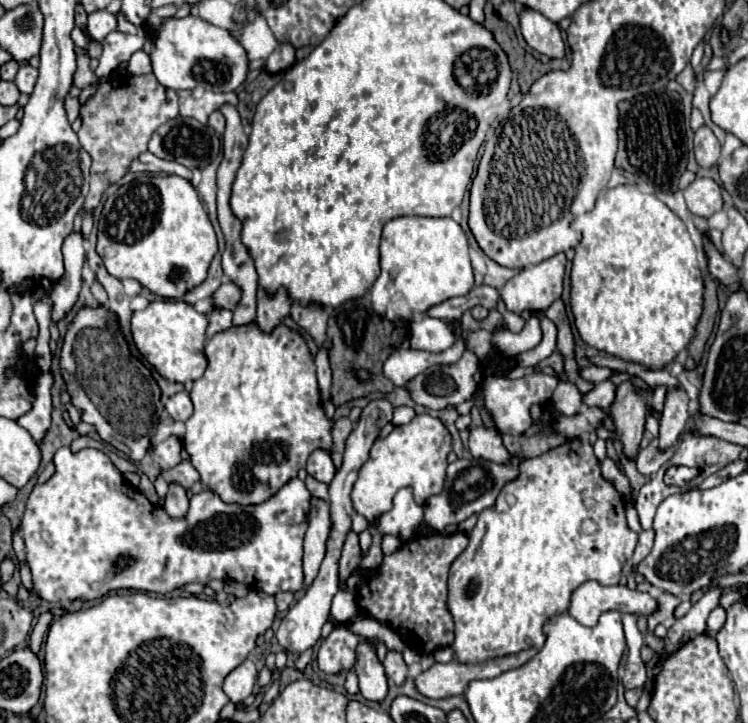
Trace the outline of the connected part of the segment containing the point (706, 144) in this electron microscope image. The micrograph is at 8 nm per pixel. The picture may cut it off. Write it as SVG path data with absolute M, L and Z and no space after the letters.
M700 127L700 131L696 131L694 155L696 155L696 161L700 167L704 167L704 169L714 167L720 159L720 149L722 149L720 141L708 127Z

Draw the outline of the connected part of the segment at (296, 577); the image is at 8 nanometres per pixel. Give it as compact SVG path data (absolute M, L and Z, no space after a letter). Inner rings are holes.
M62 447L56 451L54 455L54 465L56 465L56 473L52 475L50 481L46 481L44 485L34 487L28 503L26 503L26 515L22 517L20 523L20 535L26 543L26 559L32 571L32 579L34 579L34 589L36 595L54 603L54 601L64 601L64 599L100 599L104 597L108 591L116 591L116 589L138 589L138 591L152 591L152 593L170 593L186 583L210 583L212 579L232 579L238 583L246 583L252 589L262 589L268 595L276 595L278 591L300 591L302 589L302 539L304 539L304 531L308 529L308 515L310 515L310 491L306 489L304 481L300 479L292 479L292 483L286 483L272 499L268 499L268 503L260 503L256 507L240 507L240 505L226 505L218 495L212 495L212 491L202 491L198 495L192 495L190 499L190 511L184 519L176 521L170 519L166 515L164 509L152 505L136 487L128 487L128 483L124 483L124 475L112 465L112 461L98 449L82 449L78 453L72 453L68 447Z

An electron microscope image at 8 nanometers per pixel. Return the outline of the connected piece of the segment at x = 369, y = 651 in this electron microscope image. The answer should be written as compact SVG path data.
M372 641L360 643L356 647L356 675L360 681L360 693L366 701L384 701L388 695L388 681L384 675L384 667L376 657L376 651L372 647Z

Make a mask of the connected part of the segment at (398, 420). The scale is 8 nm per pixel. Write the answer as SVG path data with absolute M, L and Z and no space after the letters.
M397 407L393 411L392 423L395 427L408 424L415 417L415 415L415 411L410 407Z

